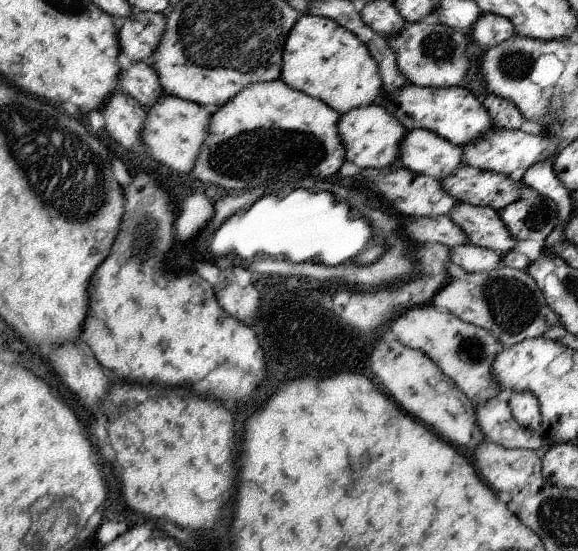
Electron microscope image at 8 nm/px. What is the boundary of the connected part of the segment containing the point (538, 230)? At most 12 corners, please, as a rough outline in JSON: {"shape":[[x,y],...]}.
{"shape":[[532,188],[499,212],[518,241],[544,241],[560,218]]}

